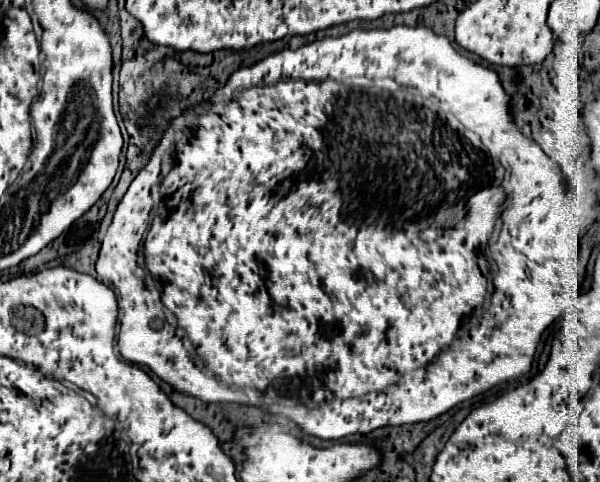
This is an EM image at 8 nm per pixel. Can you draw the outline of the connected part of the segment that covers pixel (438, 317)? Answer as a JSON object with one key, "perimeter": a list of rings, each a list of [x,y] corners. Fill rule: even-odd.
{"perimeter":[[[395,25],[395,27],[391,27],[391,29],[371,29],[371,31],[363,31],[363,29],[355,29],[355,31],[351,31],[351,33],[347,33],[347,35],[341,35],[341,37],[327,37],[327,39],[321,39],[321,41],[313,41],[313,43],[309,43],[309,45],[305,45],[305,47],[301,47],[301,49],[295,49],[295,50],[293,50],[293,49],[290,49],[290,48],[285,48],[285,49],[283,49],[283,51],[280,51],[280,52],[277,52],[277,53],[274,53],[274,54],[272,54],[272,55],[270,55],[270,56],[268,56],[268,57],[266,57],[266,58],[265,58],[265,59],[263,59],[263,60],[261,60],[261,61],[259,61],[259,62],[257,62],[257,63],[255,63],[255,64],[254,64],[254,65],[252,65],[252,66],[248,66],[248,67],[242,67],[242,68],[241,68],[241,69],[237,69],[237,71],[235,71],[235,73],[233,73],[233,75],[231,75],[231,77],[229,77],[229,81],[227,81],[227,83],[225,83],[225,85],[223,85],[223,87],[221,87],[221,89],[217,89],[217,91],[215,91],[215,93],[217,93],[217,103],[211,103],[211,105],[209,105],[209,107],[207,107],[207,111],[201,111],[201,113],[199,113],[199,111],[189,111],[189,113],[187,113],[187,129],[189,129],[189,137],[187,137],[187,143],[185,143],[185,145],[181,145],[181,147],[177,147],[177,149],[175,149],[175,151],[173,151],[173,167],[171,167],[171,171],[169,171],[169,173],[167,173],[167,175],[165,175],[165,177],[163,177],[163,179],[161,179],[161,205],[163,205],[163,207],[165,207],[165,211],[167,211],[167,215],[165,215],[165,217],[163,217],[163,223],[157,223],[157,225],[153,225],[153,227],[151,227],[151,229],[149,229],[149,211],[151,211],[151,207],[153,207],[153,199],[151,199],[151,191],[153,191],[153,189],[155,189],[155,187],[157,187],[157,185],[159,185],[159,157],[161,157],[161,155],[163,155],[163,154],[164,154],[164,153],[165,153],[165,152],[166,152],[166,151],[167,151],[167,149],[170,149],[170,150],[171,150],[171,149],[173,149],[173,148],[174,148],[174,147],[175,147],[175,143],[174,143],[174,142],[175,142],[175,130],[174,130],[174,128],[173,128],[173,127],[172,127],[172,126],[171,126],[171,127],[169,127],[169,128],[168,128],[168,129],[167,129],[167,130],[166,130],[166,131],[165,131],[165,132],[164,132],[164,134],[163,134],[163,137],[162,137],[162,139],[161,139],[161,141],[160,141],[160,142],[159,142],[159,145],[157,145],[157,149],[155,149],[155,151],[153,151],[153,155],[151,155],[151,159],[149,159],[149,163],[147,163],[147,165],[145,165],[145,167],[143,167],[143,169],[141,169],[141,171],[139,171],[139,175],[137,175],[137,177],[135,177],[135,179],[133,179],[133,183],[131,183],[131,185],[129,185],[129,189],[127,189],[127,193],[125,193],[125,195],[123,195],[123,199],[121,199],[121,201],[119,201],[119,205],[117,205],[117,209],[115,209],[115,215],[113,215],[113,221],[111,221],[111,225],[109,225],[109,229],[107,229],[107,233],[105,233],[105,237],[103,237],[103,243],[101,243],[101,249],[99,249],[99,257],[97,257],[97,263],[95,263],[95,271],[97,271],[97,275],[99,275],[99,277],[101,277],[101,279],[107,279],[107,281],[109,281],[109,283],[113,283],[113,285],[115,285],[115,287],[117,287],[117,305],[119,305],[119,311],[121,311],[121,319],[119,319],[119,325],[121,325],[121,327],[119,327],[119,353],[121,353],[121,357],[123,357],[123,359],[127,359],[127,361],[131,361],[131,363],[137,363],[137,365],[147,365],[147,367],[149,367],[149,369],[151,369],[151,371],[153,371],[153,373],[155,373],[155,375],[157,375],[157,377],[159,377],[159,379],[163,379],[163,381],[165,381],[165,383],[169,383],[169,385],[171,385],[171,387],[173,387],[173,389],[175,389],[175,391],[179,391],[179,393],[183,393],[183,395],[191,395],[191,397],[197,397],[197,399],[201,399],[201,401],[205,401],[205,403],[217,403],[217,401],[221,401],[221,403],[239,403],[239,405],[257,405],[257,407],[263,407],[263,409],[265,409],[265,405],[281,405],[281,397],[293,397],[293,401],[305,401],[305,405],[293,405],[293,409],[281,409],[281,417],[287,417],[287,419],[291,419],[291,421],[293,421],[293,423],[295,423],[295,425],[297,425],[297,427],[299,427],[299,429],[301,429],[301,431],[303,431],[303,433],[307,433],[307,435],[313,435],[313,437],[319,437],[319,439],[341,439],[341,437],[347,437],[347,435],[353,435],[353,433],[363,433],[363,435],[365,435],[365,433],[371,433],[371,431],[375,431],[375,429],[381,429],[381,427],[389,427],[389,425],[391,425],[391,427],[395,427],[395,425],[407,425],[407,423],[419,423],[419,421],[429,421],[429,419],[433,419],[433,417],[439,417],[439,415],[443,415],[443,413],[445,413],[445,411],[449,411],[449,409],[451,409],[451,407],[455,407],[455,405],[459,405],[459,403],[463,403],[463,401],[467,401],[467,399],[471,399],[471,397],[475,397],[475,395],[479,395],[479,393],[485,393],[485,391],[489,391],[489,389],[491,389],[491,387],[495,387],[495,385],[499,385],[499,383],[505,383],[505,381],[511,381],[511,379],[517,379],[517,377],[521,377],[521,375],[525,375],[525,373],[529,373],[529,369],[531,369],[531,363],[533,363],[533,355],[535,355],[535,349],[537,349],[537,343],[539,343],[539,339],[541,339],[541,333],[543,333],[543,331],[545,331],[545,329],[547,329],[547,327],[549,327],[549,325],[551,325],[551,323],[553,323],[553,321],[555,321],[555,319],[559,319],[559,317],[561,317],[561,315],[563,315],[563,311],[565,311],[565,309],[567,309],[567,307],[569,307],[569,305],[571,305],[571,303],[573,303],[573,299],[575,299],[575,297],[577,297],[577,281],[579,281],[579,257],[577,257],[577,235],[579,235],[579,233],[575,233],[575,231],[557,231],[557,249],[553,249],[553,235],[555,235],[555,233],[553,233],[553,221],[533,221],[533,201],[565,201],[565,189],[567,189],[567,183],[565,183],[565,177],[563,177],[563,173],[561,173],[561,169],[559,169],[559,165],[557,165],[557,163],[555,163],[555,161],[553,161],[553,159],[551,159],[551,157],[547,157],[547,155],[545,155],[545,153],[543,153],[543,149],[541,149],[541,147],[539,147],[539,143],[537,143],[537,141],[533,141],[533,139],[529,139],[529,137],[525,137],[525,135],[523,135],[523,133],[521,133],[521,131],[519,131],[519,129],[517,129],[517,125],[515,125],[515,121],[513,121],[513,115],[511,115],[511,111],[509,111],[509,101],[511,101],[511,97],[509,97],[509,95],[507,95],[507,93],[505,93],[505,91],[503,91],[503,87],[501,87],[501,81],[499,81],[499,75],[497,75],[497,73],[495,73],[495,71],[493,71],[493,69],[489,69],[489,67],[483,67],[483,65],[479,65],[479,63],[475,63],[475,61],[471,61],[471,59],[469,59],[469,57],[465,57],[465,55],[461,55],[461,53],[457,53],[457,51],[455,51],[455,49],[453,49],[453,45],[451,45],[451,43],[449,43],[449,41],[447,41],[447,37],[443,37],[443,35],[437,35],[437,33],[433,33],[433,29],[429,29],[429,27],[407,27],[407,25]],[[497,217],[501,217],[501,223],[503,223],[503,225],[501,225],[501,235],[499,235],[499,239],[497,239],[497,243],[493,243],[493,245],[491,245],[491,259],[493,259],[493,265],[495,265],[495,267],[497,267],[497,275],[495,275],[495,279],[493,279],[493,281],[495,281],[495,287],[497,287],[497,295],[493,295],[493,297],[491,297],[491,305],[489,305],[489,309],[485,309],[485,311],[481,311],[481,309],[483,309],[483,303],[485,303],[485,295],[487,295],[487,273],[489,273],[489,263],[487,263],[487,259],[485,259],[485,251],[487,251],[487,245],[489,245],[489,237],[491,237],[491,233],[493,233],[493,231],[495,231],[495,223],[497,223]],[[143,237],[145,237],[145,245],[143,245],[143,265],[145,265],[145,269],[147,269],[147,273],[151,273],[151,275],[153,275],[153,277],[157,277],[157,283],[159,283],[159,287],[161,287],[161,301],[165,301],[165,307],[167,307],[167,309],[169,309],[169,311],[171,311],[171,313],[173,313],[173,315],[175,315],[175,317],[177,317],[177,327],[179,327],[179,329],[183,329],[183,331],[185,331],[185,335],[187,335],[187,337],[189,337],[189,341],[193,341],[193,343],[195,343],[195,345],[197,345],[197,357],[199,357],[199,359],[201,359],[201,361],[203,361],[203,365],[205,365],[205,367],[207,367],[207,369],[209,369],[209,371],[211,371],[211,373],[209,373],[209,371],[207,371],[207,369],[205,369],[205,367],[203,367],[203,365],[199,365],[199,361],[197,361],[197,359],[195,359],[195,357],[191,357],[191,351],[193,351],[193,349],[191,349],[191,347],[189,347],[189,343],[187,343],[187,341],[183,341],[183,337],[181,337],[181,335],[177,335],[177,327],[175,327],[175,319],[173,319],[173,317],[167,317],[167,311],[165,311],[165,307],[163,307],[163,305],[161,305],[161,301],[159,301],[159,299],[153,299],[153,297],[151,297],[151,295],[149,295],[149,293],[147,293],[147,291],[145,291],[145,281],[143,281],[143,277],[145,277],[145,269],[143,269],[143,267],[141,267],[141,263],[139,263],[139,253],[141,253],[141,243],[143,243]]]}

